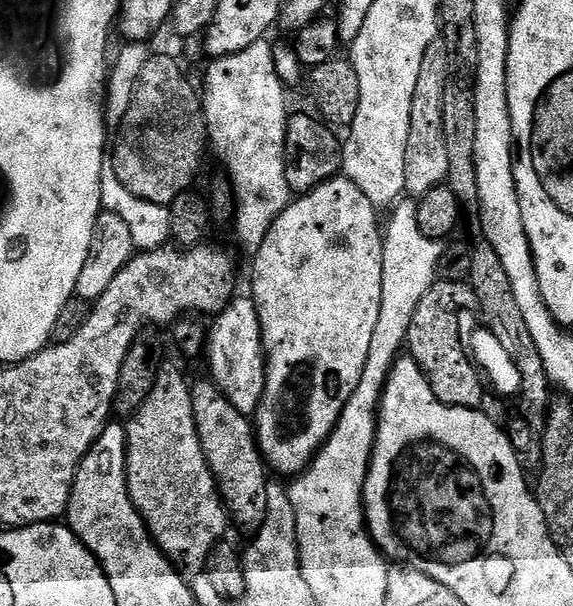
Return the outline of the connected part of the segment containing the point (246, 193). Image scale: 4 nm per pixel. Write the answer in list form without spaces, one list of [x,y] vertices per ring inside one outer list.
[[[263,40],[256,44],[248,44],[242,52],[230,56],[213,59],[206,70],[206,83],[200,86],[202,114],[206,118],[206,136],[209,149],[214,150],[216,157],[222,161],[225,177],[232,187],[232,198],[236,205],[232,210],[232,223],[238,238],[242,241],[242,250],[247,259],[253,260],[260,252],[260,244],[264,244],[264,236],[272,228],[272,224],[285,212],[292,201],[288,188],[288,180],[284,176],[286,156],[286,94],[284,83],[276,72],[274,63],[274,46]]]

